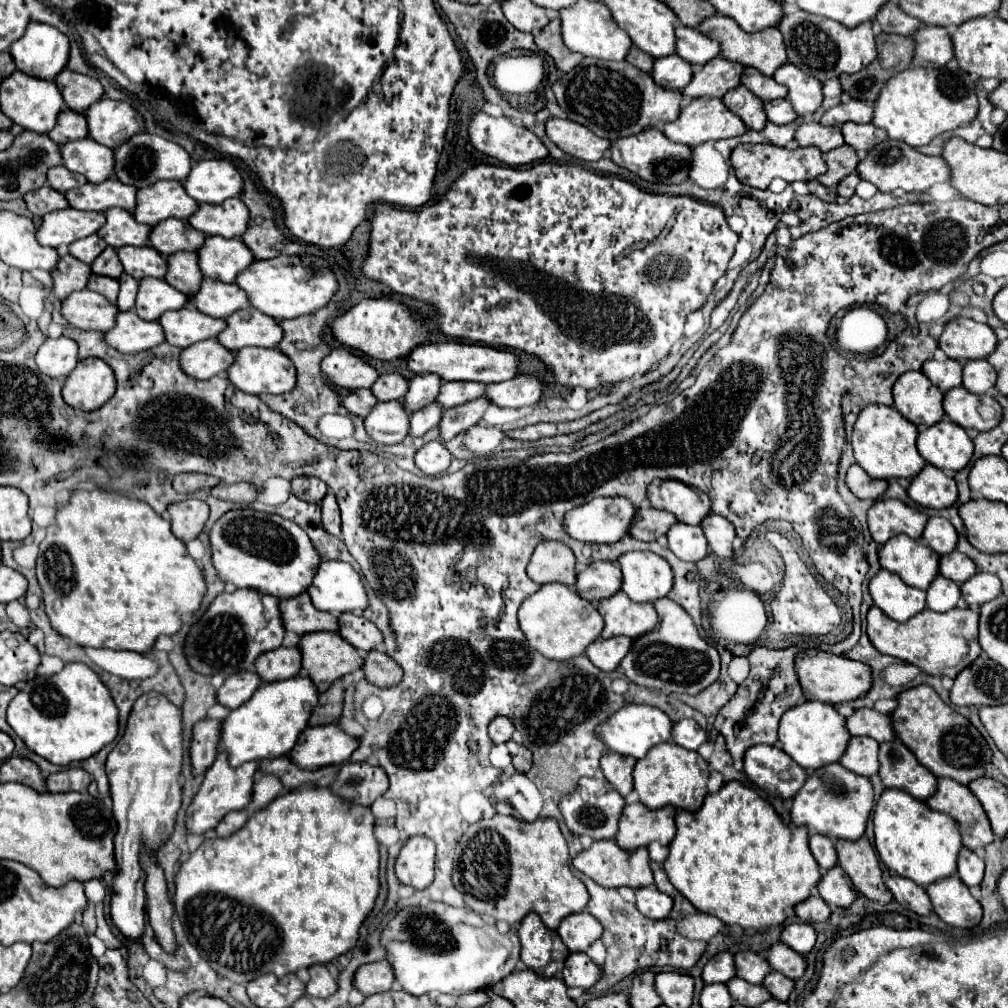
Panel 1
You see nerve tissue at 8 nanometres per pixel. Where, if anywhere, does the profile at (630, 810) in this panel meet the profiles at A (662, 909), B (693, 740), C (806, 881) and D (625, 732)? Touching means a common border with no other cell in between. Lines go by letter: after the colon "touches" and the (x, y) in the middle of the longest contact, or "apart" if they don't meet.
A: apart
B: apart
C: touches (674, 831)
D: apart

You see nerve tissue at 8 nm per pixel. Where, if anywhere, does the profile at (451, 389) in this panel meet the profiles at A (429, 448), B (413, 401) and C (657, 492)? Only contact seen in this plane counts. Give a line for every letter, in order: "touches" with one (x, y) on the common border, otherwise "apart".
A: apart
B: touches (439, 390)
C: apart

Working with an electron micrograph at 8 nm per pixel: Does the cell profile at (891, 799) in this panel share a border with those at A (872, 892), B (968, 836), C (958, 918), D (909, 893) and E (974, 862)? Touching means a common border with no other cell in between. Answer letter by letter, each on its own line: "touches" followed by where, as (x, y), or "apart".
A: touches (878, 856)
B: touches (947, 815)
C: touches (940, 879)
D: touches (908, 878)
E: touches (956, 859)

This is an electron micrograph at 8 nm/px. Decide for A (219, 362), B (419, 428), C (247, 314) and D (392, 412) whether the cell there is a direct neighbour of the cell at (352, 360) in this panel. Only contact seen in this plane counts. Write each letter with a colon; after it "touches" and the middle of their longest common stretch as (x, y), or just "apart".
A: apart
B: apart
C: apart
D: apart

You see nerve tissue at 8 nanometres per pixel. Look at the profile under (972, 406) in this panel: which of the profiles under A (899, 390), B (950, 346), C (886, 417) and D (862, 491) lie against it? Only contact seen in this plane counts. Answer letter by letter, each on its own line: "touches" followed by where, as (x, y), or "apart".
A: touches (942, 406)
B: apart
C: apart
D: apart

